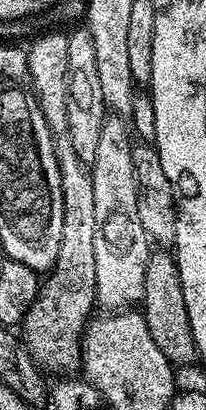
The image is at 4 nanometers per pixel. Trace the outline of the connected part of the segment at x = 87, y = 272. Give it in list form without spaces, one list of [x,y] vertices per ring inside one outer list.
[[[59,30],[44,32],[43,35],[34,37],[26,49],[27,76],[32,84],[30,87],[35,99],[39,101],[39,109],[51,135],[55,137],[57,166],[61,170],[61,202],[65,222],[61,226],[61,250],[57,254],[57,262],[42,281],[39,297],[25,314],[21,325],[21,339],[27,353],[40,369],[48,373],[59,372],[55,374],[75,374],[80,371],[83,363],[83,334],[97,308],[97,266],[93,262],[97,214],[93,207],[93,182],[88,165],[78,158],[67,137],[65,61],[68,50],[67,36]]]

